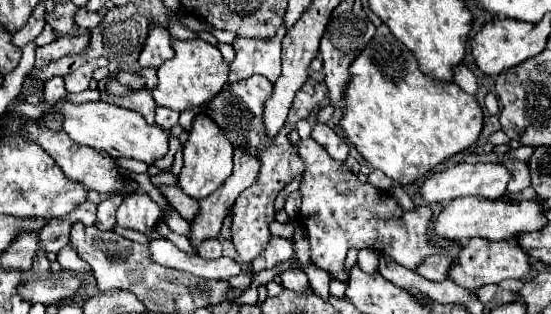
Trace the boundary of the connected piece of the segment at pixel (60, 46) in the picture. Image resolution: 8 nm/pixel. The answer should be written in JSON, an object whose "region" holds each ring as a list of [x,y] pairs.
{"region":[[[83,34],[83,36],[57,36],[57,40],[53,40],[51,44],[37,48],[35,68],[43,68],[51,60],[59,60],[63,56],[75,56],[87,44],[89,44],[89,34]]]}

